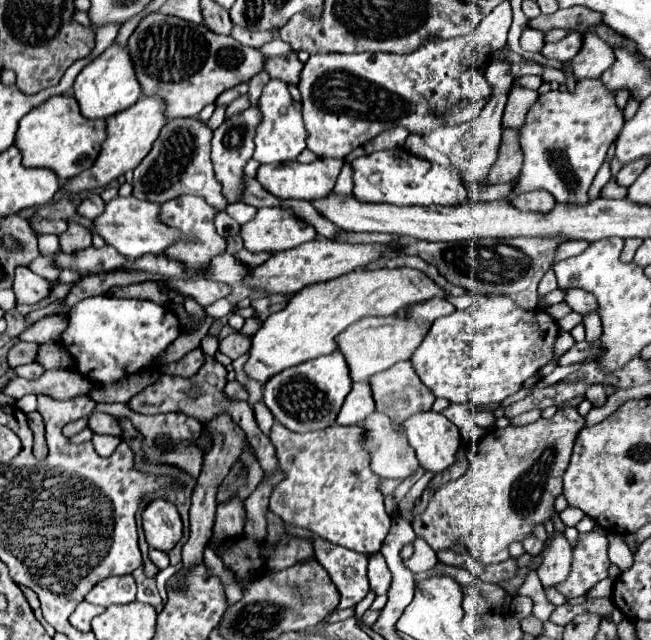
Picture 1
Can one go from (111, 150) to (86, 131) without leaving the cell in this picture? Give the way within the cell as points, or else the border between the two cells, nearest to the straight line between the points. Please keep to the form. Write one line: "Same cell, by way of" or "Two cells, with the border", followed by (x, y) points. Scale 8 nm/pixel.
Two cells, with the border (61, 182), (78, 176), (93, 165), (106, 138), (106, 120)

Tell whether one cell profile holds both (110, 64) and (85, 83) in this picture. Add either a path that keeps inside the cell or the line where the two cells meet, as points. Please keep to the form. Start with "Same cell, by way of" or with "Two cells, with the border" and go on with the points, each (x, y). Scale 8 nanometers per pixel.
Same cell, by way of (108, 75), (98, 98)

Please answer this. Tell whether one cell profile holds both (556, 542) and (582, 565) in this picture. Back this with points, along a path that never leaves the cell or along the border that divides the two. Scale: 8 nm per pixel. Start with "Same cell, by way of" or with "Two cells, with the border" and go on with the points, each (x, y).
Two cells, with the border (554, 587), (557, 584), (560, 584), (563, 580), (565, 580), (565, 578), (567, 578), (568, 576), (568, 573), (570, 572), (572, 564), (573, 546)

